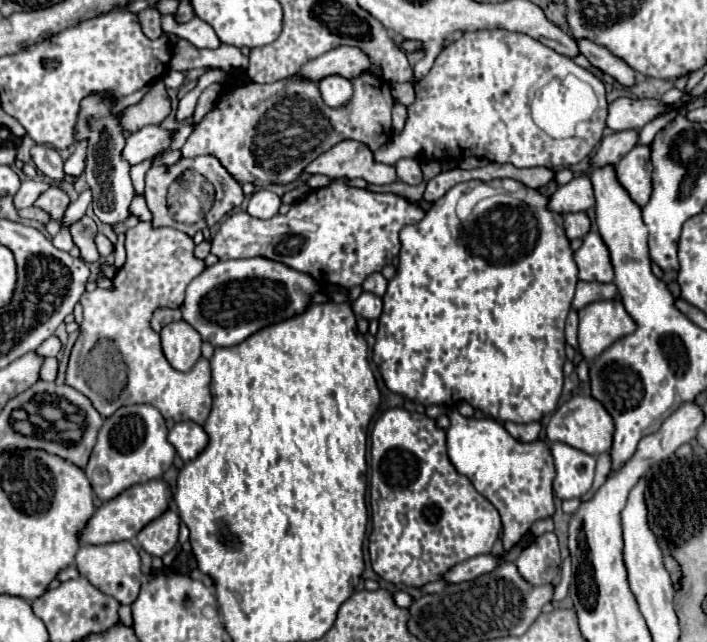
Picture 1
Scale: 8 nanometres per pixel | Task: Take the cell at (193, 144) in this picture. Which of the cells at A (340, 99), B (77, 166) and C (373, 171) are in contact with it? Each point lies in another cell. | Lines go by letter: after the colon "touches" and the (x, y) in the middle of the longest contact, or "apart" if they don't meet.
A: touches (332, 106)
B: apart
C: touches (337, 143)

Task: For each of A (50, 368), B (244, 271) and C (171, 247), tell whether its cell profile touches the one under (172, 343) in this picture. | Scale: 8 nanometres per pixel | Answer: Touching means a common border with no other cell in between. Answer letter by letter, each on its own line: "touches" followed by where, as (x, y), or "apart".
A: apart
B: touches (194, 329)
C: touches (170, 363)

